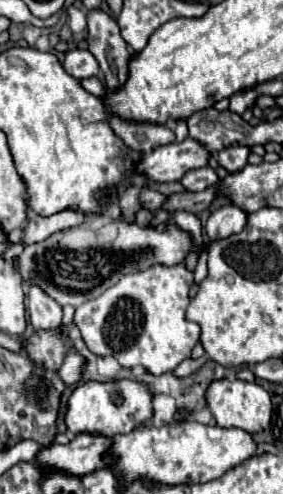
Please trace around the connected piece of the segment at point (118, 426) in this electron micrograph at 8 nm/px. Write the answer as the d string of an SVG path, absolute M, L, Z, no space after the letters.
M129 379L111 381L111 383L87 381L71 393L65 423L67 423L69 431L73 431L75 435L91 433L91 435L113 437L119 433L129 433L135 427L149 425L151 417L153 417L151 393L147 391L147 387L143 383L135 383Z

